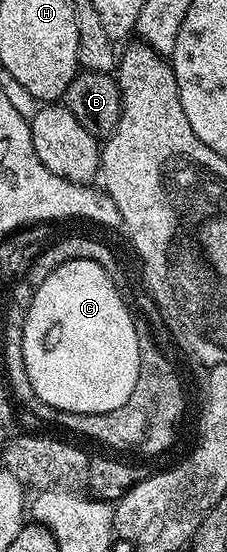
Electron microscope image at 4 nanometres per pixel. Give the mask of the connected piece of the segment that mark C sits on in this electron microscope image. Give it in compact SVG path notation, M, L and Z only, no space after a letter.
M69 260L68 263L60 264L39 287L35 288L35 295L32 296L32 302L25 307L25 318L23 320L23 338L21 352L24 358L24 368L28 372L30 386L36 392L44 404L48 404L57 410L67 410L77 414L103 414L112 412L120 408L132 396L132 388L136 388L136 380L140 376L142 367L142 342L138 338L138 330L134 327L135 315L131 313L125 300L122 298L122 291L118 289L115 279L105 271L94 260Z

